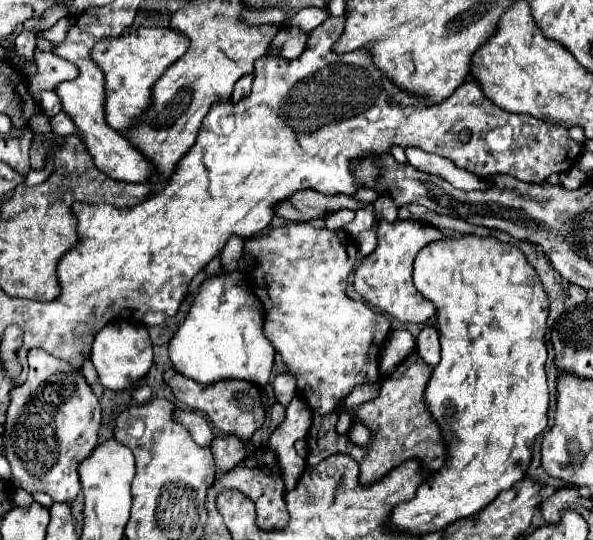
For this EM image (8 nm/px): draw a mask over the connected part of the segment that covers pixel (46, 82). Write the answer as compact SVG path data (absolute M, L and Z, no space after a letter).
M35 49L35 63L37 63L37 75L29 77L29 87L37 101L39 101L39 91L55 89L61 81L75 79L75 75L79 75L79 67L75 67L75 63L61 59L55 53L45 53Z

